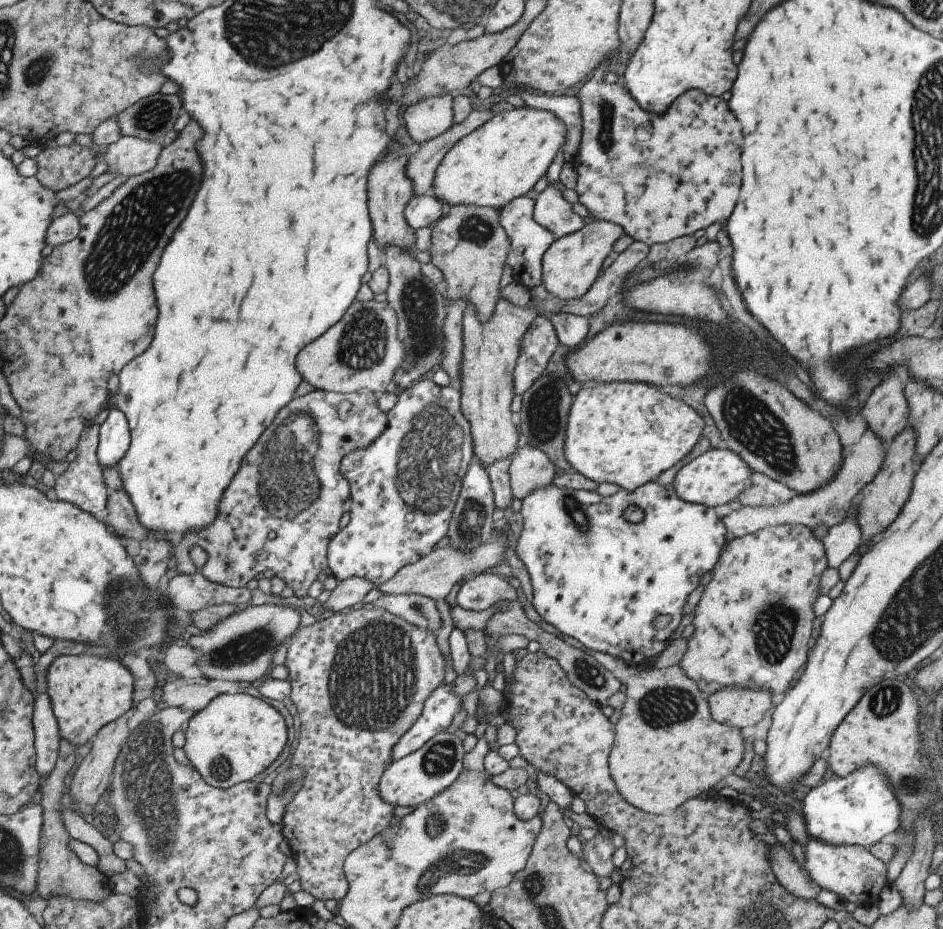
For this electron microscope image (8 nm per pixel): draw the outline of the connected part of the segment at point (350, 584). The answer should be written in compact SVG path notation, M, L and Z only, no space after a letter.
M349 577L338 581L336 587L330 592L329 598L322 606L329 614L336 613L341 608L351 608L353 604L361 602L363 596L374 587L366 578Z

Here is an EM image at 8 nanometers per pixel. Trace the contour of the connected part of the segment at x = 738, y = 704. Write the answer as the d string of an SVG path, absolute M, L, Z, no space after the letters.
M722 686L706 697L713 720L738 729L757 724L773 705L769 689Z

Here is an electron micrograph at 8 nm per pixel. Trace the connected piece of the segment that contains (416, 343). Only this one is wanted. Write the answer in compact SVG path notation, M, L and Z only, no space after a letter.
M388 246L383 248L383 263L388 274L388 285L384 290L385 302L397 317L396 337L402 344L404 357L402 363L393 371L392 379L383 392L391 392L395 396L412 387L421 376L431 374L439 368L444 357L444 334L442 331L446 319L446 302L439 287L422 276L420 264L414 252Z

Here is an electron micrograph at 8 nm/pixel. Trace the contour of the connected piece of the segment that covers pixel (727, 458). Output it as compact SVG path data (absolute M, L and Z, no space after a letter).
M709 448L679 468L673 482L678 498L690 503L699 503L708 507L721 506L730 500L735 501L751 484L752 470L743 459L729 449Z

